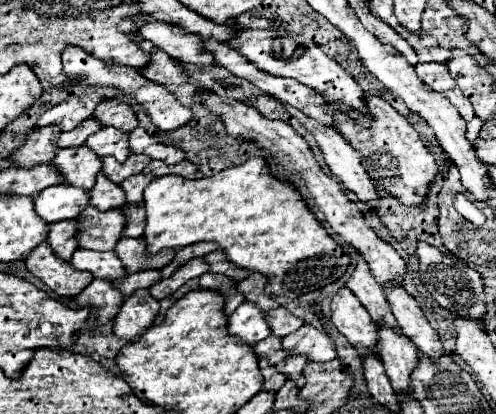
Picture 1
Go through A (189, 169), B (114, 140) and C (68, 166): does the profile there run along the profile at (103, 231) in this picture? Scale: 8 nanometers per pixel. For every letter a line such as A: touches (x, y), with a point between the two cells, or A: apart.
A: apart
B: apart
C: apart

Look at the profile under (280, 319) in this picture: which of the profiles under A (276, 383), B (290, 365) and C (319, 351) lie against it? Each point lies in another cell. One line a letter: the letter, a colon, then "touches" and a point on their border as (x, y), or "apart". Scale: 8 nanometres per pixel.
A: apart
B: apart
C: touches (293, 331)

